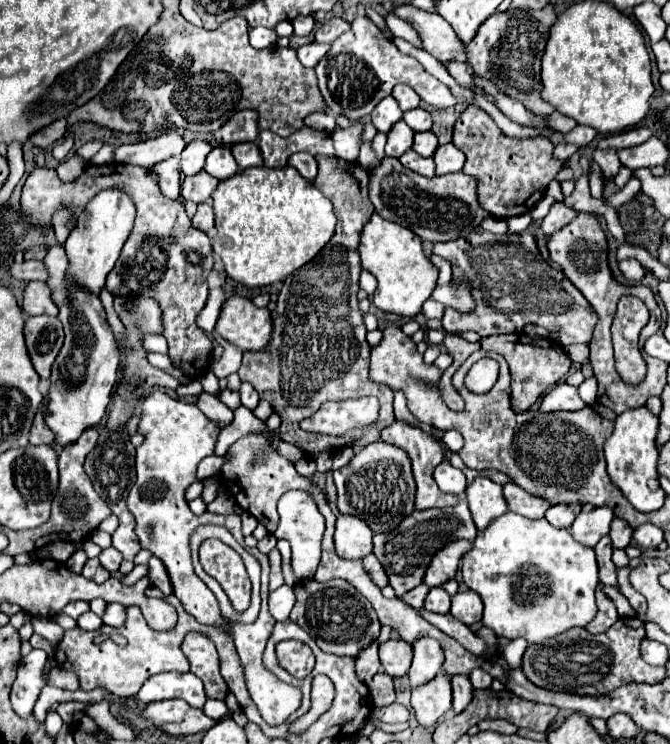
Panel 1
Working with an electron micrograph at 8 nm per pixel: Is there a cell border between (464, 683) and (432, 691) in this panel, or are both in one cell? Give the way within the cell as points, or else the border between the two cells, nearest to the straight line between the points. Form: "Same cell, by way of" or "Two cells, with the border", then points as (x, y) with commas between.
Two cells, with the border (451, 676), (451, 688), (453, 697), (451, 711)

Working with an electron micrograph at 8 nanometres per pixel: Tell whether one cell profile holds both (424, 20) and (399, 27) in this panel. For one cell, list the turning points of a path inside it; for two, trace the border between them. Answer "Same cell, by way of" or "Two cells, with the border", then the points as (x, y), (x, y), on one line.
Two cells, with the border (391, 12), (394, 15), (398, 15), (400, 19), (410, 23), (416, 29), (424, 49)

